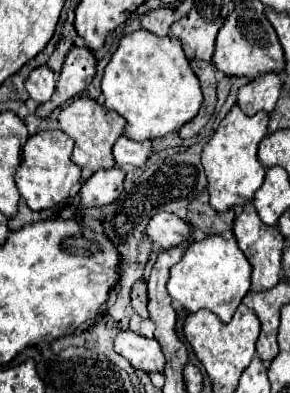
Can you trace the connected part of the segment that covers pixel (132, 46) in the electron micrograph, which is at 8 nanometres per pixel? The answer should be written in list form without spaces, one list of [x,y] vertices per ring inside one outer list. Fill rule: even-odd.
[[[144,29],[122,37],[118,49],[104,69],[100,87],[104,105],[126,119],[124,137],[120,137],[112,147],[116,165],[144,165],[152,145],[146,139],[164,137],[178,131],[184,123],[196,117],[202,103],[198,77],[190,69],[180,41],[174,37],[156,37]]]

